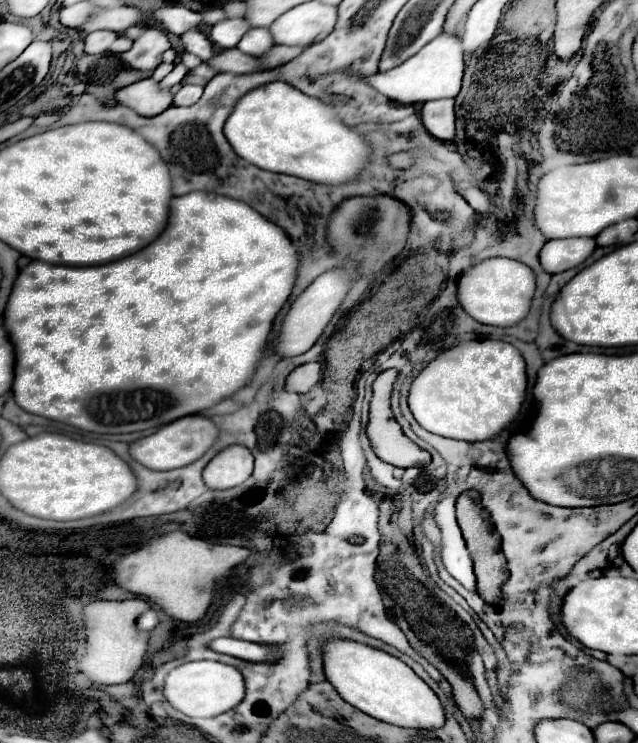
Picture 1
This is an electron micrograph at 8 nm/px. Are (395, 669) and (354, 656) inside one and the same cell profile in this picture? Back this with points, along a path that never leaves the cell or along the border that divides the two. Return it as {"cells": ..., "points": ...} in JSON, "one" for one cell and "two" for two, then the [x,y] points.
{"cells":"one","points":[[375,660]]}

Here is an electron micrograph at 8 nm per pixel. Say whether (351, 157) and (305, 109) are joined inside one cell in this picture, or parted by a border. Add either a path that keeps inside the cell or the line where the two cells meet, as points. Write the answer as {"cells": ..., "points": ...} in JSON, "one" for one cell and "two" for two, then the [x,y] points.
{"cells":"one","points":[[346,142]]}

